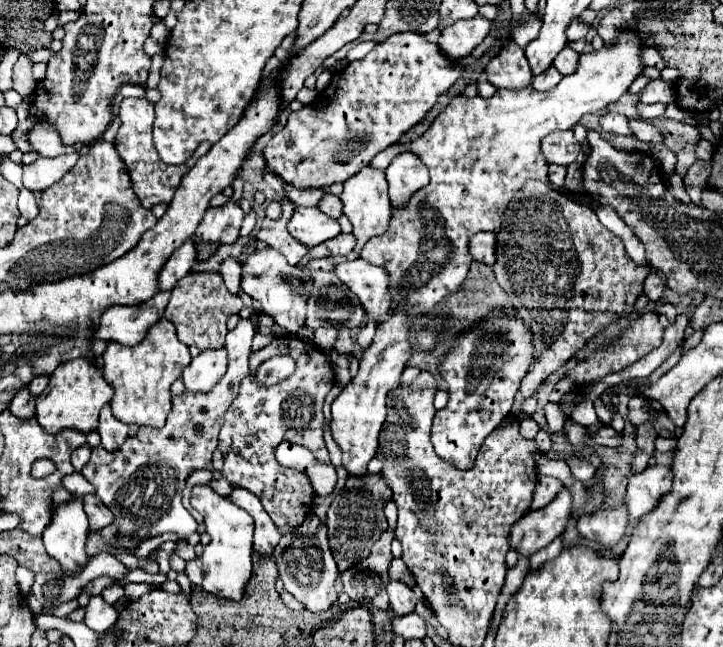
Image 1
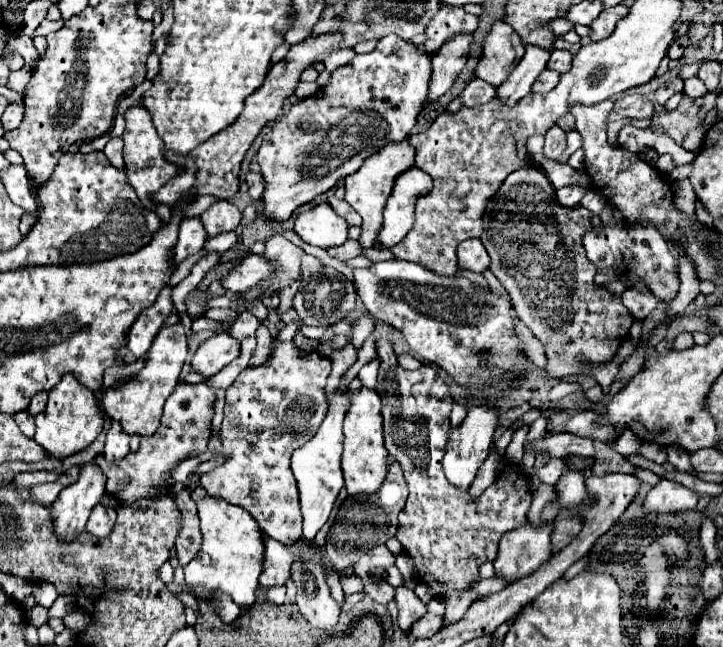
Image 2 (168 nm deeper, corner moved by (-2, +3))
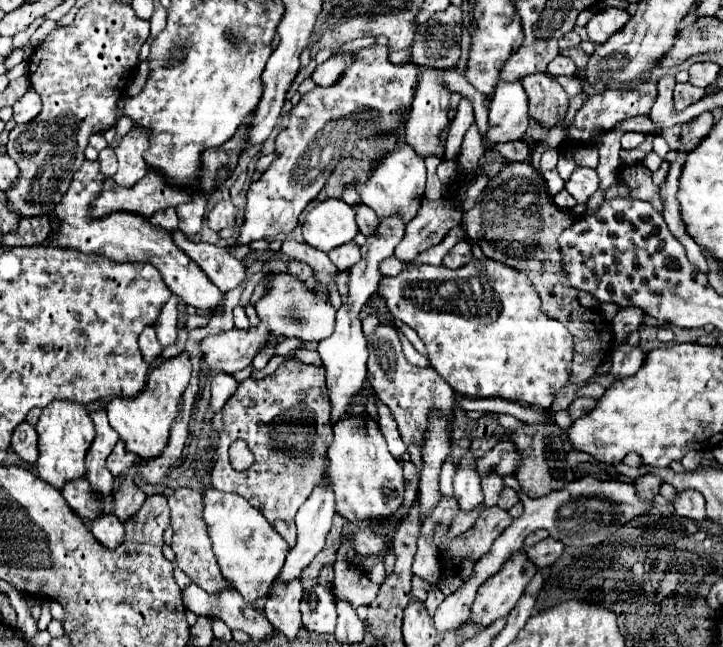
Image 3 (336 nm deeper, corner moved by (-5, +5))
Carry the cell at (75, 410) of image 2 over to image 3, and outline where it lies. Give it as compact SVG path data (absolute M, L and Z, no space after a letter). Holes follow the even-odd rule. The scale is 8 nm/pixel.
M76 402L48 404L40 414L36 432L38 432L38 450L40 450L40 456L36 462L36 474L40 480L54 486L56 490L62 490L66 482L86 476L84 458L94 438L94 426L92 426L90 414L82 404L76 404Z

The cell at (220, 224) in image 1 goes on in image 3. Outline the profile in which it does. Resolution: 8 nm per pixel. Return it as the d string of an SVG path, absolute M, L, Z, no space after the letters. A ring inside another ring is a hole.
M220 200L210 212L208 212L208 226L214 230L214 232L220 232L222 228L230 228L234 226L234 220L236 220L236 208L230 200Z

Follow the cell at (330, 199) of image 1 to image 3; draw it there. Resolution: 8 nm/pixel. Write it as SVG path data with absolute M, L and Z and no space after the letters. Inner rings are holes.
M364 204L354 206L354 210L356 210L356 222L360 226L360 232L364 236L372 236L376 232L376 228L380 226L380 218L376 216L376 212Z

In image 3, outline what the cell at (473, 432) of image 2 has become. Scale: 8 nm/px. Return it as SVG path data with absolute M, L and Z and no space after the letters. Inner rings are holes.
M468 450L460 466L456 468L456 476L454 476L454 498L458 500L460 512L470 512L484 502L480 478L472 474L472 462L476 462L474 450Z

